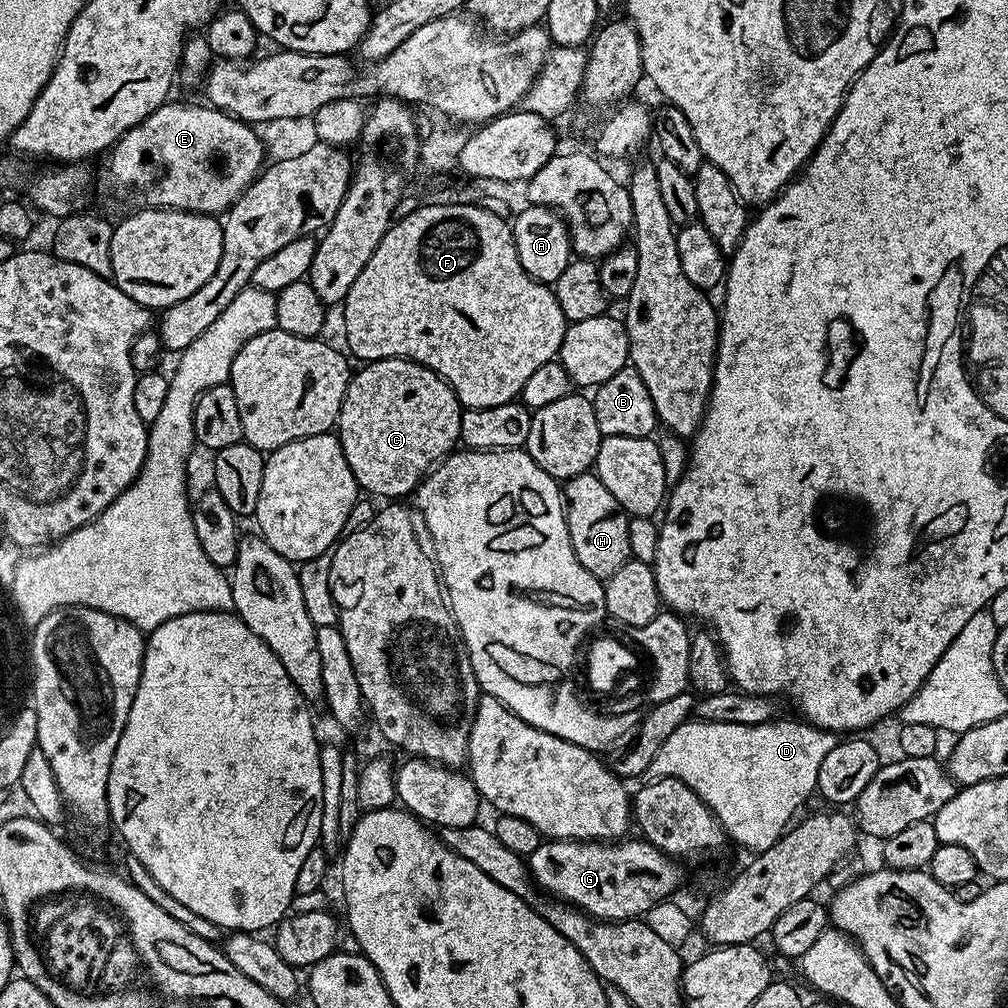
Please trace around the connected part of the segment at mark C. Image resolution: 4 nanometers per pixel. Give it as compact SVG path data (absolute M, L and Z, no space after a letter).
M392 356L389 360L373 360L365 363L360 373L353 375L348 381L348 389L344 395L344 401L340 407L340 419L338 421L338 435L340 445L346 454L346 462L350 462L350 470L354 474L357 485L361 489L364 488L369 497L376 496L392 496L388 498L404 498L407 494L415 493L416 487L420 485L421 480L457 447L460 438L460 414L462 405L459 398L454 394L454 390L445 382L438 374L434 374L434 370L430 370L426 366L422 366L413 360L401 360L398 356Z

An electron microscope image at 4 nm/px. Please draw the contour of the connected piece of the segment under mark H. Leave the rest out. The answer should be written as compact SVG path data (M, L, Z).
M595 471L583 472L563 481L562 495L564 517L568 523L570 542L574 546L578 562L602 582L608 581L632 555L628 513L620 505L618 498L614 498L614 494L610 494L610 490L602 486Z

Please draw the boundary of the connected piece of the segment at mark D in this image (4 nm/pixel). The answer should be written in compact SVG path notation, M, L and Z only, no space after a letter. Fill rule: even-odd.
M695 718L689 719L688 723L678 726L678 730L674 730L674 734L670 734L670 738L666 738L666 742L662 742L662 747L659 748L658 754L654 754L654 762L650 762L647 775L662 780L674 778L675 780L682 781L686 786L690 786L690 790L694 790L694 794L698 794L698 798L702 798L702 802L706 802L709 810L716 815L718 822L724 827L725 837L731 843L733 840L734 843L741 844L744 848L749 848L749 853L752 854L759 854L770 850L770 846L774 846L774 842L778 842L789 825L793 823L792 815L811 796L814 796L816 783L818 782L818 770L822 766L823 760L826 759L826 754L830 754L830 750L834 750L834 746L838 742L837 733L827 732L825 728L815 728L813 724L801 722L799 719L796 719L797 721L778 720L758 725L740 725L731 724L730 722L706 722L705 720Z

